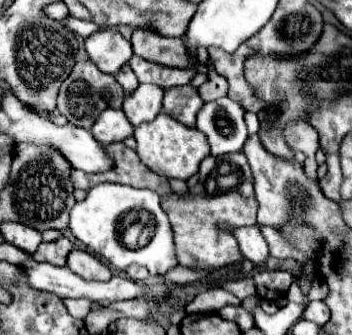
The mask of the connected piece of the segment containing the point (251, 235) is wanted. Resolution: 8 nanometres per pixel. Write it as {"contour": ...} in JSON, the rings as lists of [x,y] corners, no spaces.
{"contour":[[[256,225],[240,227],[238,231],[234,231],[234,237],[238,239],[242,255],[248,261],[252,261],[254,267],[264,267],[268,263],[270,249],[268,249],[266,239],[262,237],[262,233],[260,233],[260,229]]]}

